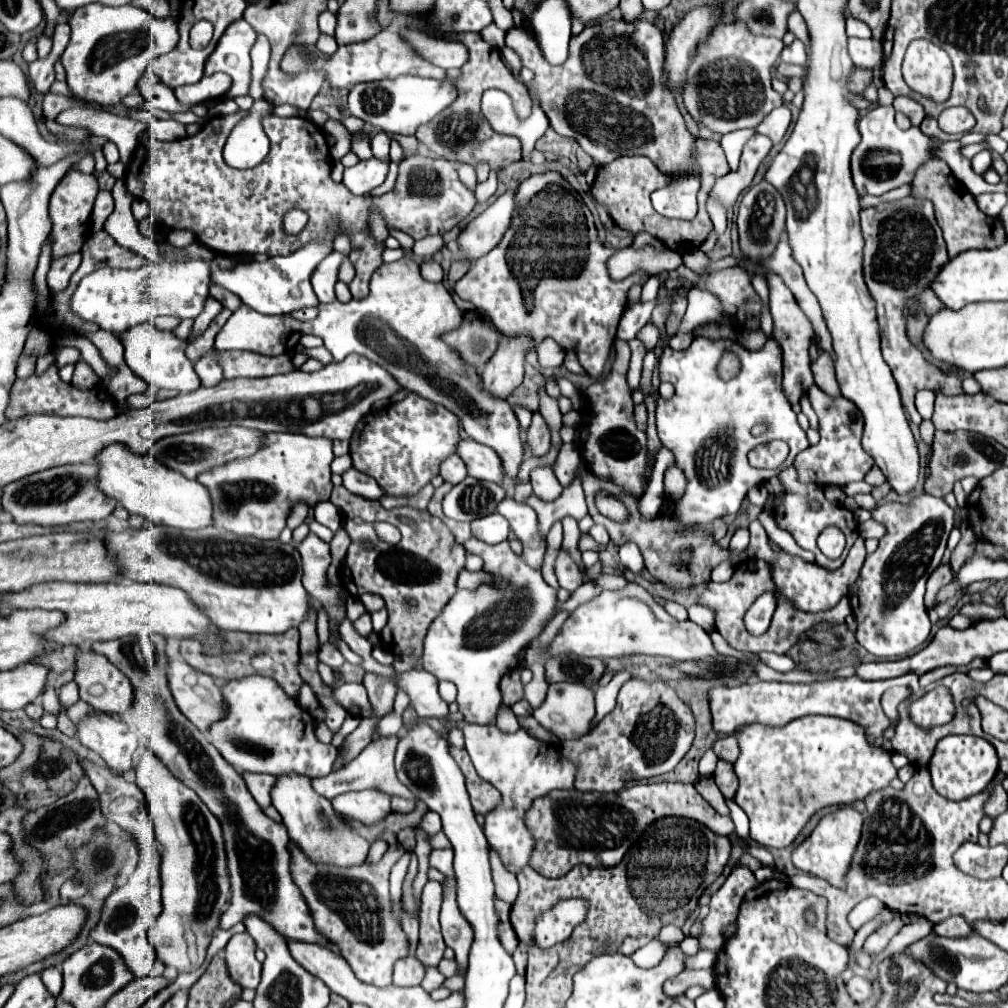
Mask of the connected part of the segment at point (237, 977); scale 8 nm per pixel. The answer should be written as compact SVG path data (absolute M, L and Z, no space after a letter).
M248 933L234 935L226 945L226 957L224 959L228 963L230 975L244 989L248 989L248 987L256 989L260 983L262 965L254 957L254 951L256 951L256 943L252 941L252 937L248 937Z

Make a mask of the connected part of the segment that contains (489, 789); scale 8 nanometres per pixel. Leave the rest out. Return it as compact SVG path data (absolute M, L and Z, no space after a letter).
M450 745L450 755L454 757L454 761L458 763L458 767L462 769L462 773L466 777L466 789L468 789L474 813L480 813L480 815L490 813L500 803L498 789L494 789L492 785L488 785L486 781L482 781L478 777L478 773L474 771L474 767L470 763L468 753L458 753L458 747Z

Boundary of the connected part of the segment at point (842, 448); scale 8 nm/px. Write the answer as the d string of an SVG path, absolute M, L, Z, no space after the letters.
M816 385L812 387L812 391L808 391L808 397L810 397L812 409L820 419L820 443L814 447L808 447L796 457L794 465L796 469L800 469L800 479L812 481L822 487L828 487L828 485L842 487L850 481L862 481L874 465L872 457L860 445L862 427L864 427L862 413L856 409L852 401L844 397L828 397L824 391L816 389Z

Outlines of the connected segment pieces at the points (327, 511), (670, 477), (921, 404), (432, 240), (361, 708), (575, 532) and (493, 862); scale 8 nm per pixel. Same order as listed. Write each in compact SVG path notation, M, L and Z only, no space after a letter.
M330 501L318 503L314 507L314 517L316 517L318 523L322 523L324 527L328 527L332 531L338 531L340 529L340 511Z
M670 465L666 469L666 477L664 477L664 485L666 485L666 495L674 501L678 501L684 495L686 489L686 477L682 471L676 469L676 465Z
M932 391L916 393L916 409L924 419L930 419L932 417L932 409L934 409L934 393Z
M434 235L434 237L424 237L424 239L415 241L412 250L422 257L434 257L438 251L442 251L442 247L444 247L442 235Z
M342 683L334 687L334 701L342 705L348 713L358 717L372 717L372 705L368 701L362 683Z
M562 519L562 525L564 525L564 549L568 549L570 553L572 553L572 559L576 561L576 563L582 563L582 559L580 559L580 553L578 553L578 539L580 539L580 529L578 529L578 521L576 519Z
M490 847L490 867L492 867L492 877L494 877L494 885L496 885L496 895L510 903L516 899L518 895L518 881L516 875L512 871L508 871L502 861L500 855Z

